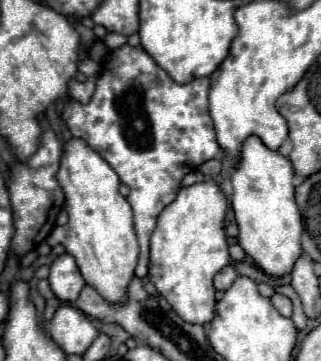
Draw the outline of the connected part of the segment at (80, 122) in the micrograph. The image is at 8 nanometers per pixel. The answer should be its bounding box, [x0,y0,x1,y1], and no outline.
[63,45,227,277]

